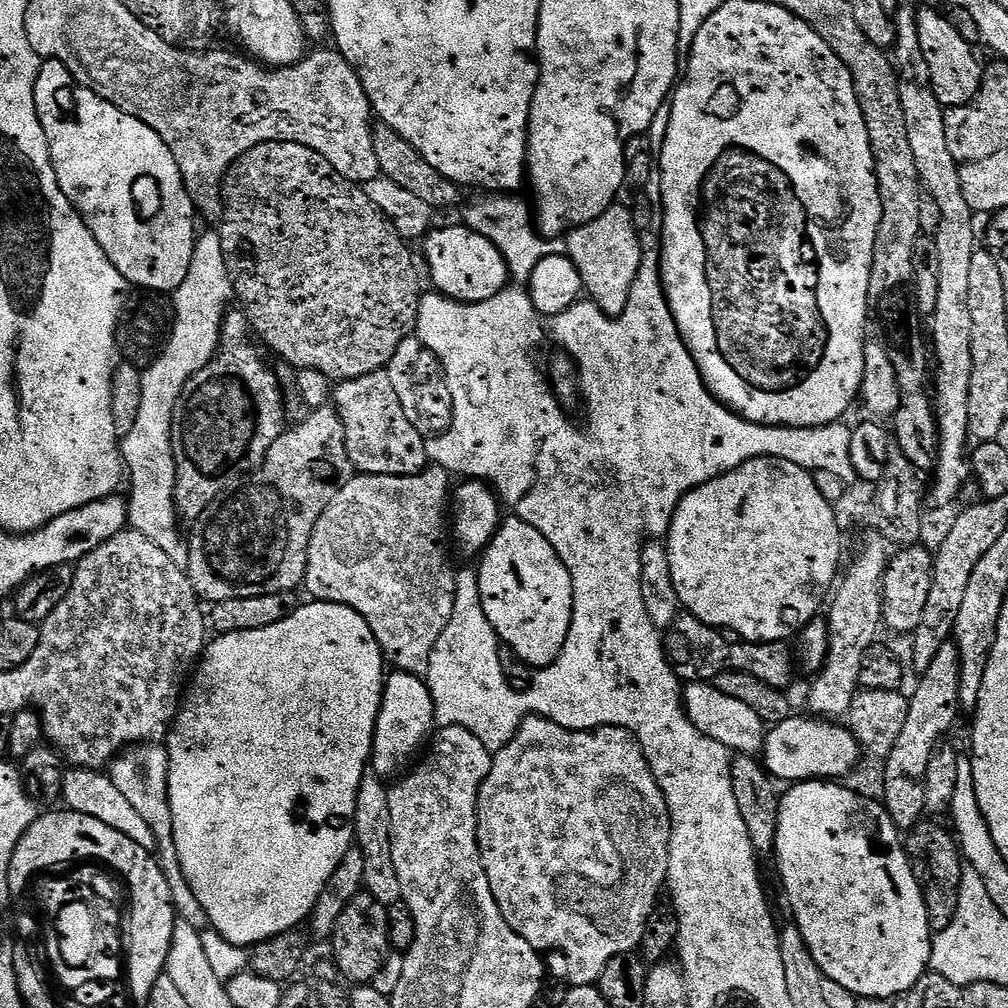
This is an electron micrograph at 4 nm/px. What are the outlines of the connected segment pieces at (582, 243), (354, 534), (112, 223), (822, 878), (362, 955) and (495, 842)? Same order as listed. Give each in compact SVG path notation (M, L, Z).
M617 202L606 209L594 222L586 222L567 233L566 255L584 283L587 299L597 304L607 316L620 316L626 310L630 298L630 286L638 278L638 266L642 255L640 236L632 221L632 212Z
M429 466L423 472L413 476L353 475L352 481L346 486L342 486L342 490L338 490L338 494L334 494L330 506L326 506L322 518L318 518L318 522L314 526L314 534L310 540L310 550L308 551L308 566L304 575L303 587L308 588L309 594L312 595L309 597L313 601L325 600L331 604L350 606L358 614L362 614L362 618L366 618L370 630L374 630L374 638L378 638L385 661L397 672L409 672L410 675L418 677L423 677L427 673L430 654L434 650L438 638L442 638L442 630L446 630L446 626L454 614L457 569L452 568L452 560L448 557L448 544L444 541L446 509L450 504L448 480L450 481L450 474L446 469L435 466Z
M44 60L36 76L34 102L42 130L46 130L46 142L58 178L58 186L73 208L84 219L90 234L102 246L106 258L125 278L129 285L149 292L175 293L190 271L190 258L194 258L194 246L198 239L198 213L170 154L170 146L146 122L118 110L110 102L98 98L89 88L71 86L64 88L66 73L62 62Z
M802 780L791 785L788 793L780 796L780 813L778 814L778 830L776 831L776 847L774 857L780 867L780 880L784 883L784 896L792 907L794 926L806 938L806 946L818 962L820 972L825 980L838 982L838 986L846 986L858 998L875 998L888 1000L903 996L905 992L911 992L912 988L926 975L932 959L932 927L928 924L926 914L926 902L920 889L920 883L916 880L914 870L908 861L908 853L902 843L901 829L890 818L890 814L884 809L883 803L868 800L855 792L852 786L843 788L843 783L830 780Z
M367 894L354 897L338 918L330 939L331 946L333 956L331 959L336 965L336 971L341 977L345 976L349 980L349 985L371 985L375 976L383 969L392 948L388 908Z
M525 716L512 741L501 752L493 755L488 777L482 782L478 794L476 829L482 866L486 870L486 878L490 878L490 890L494 890L494 902L498 902L502 918L506 918L508 925L519 936L526 938L526 942L530 942L530 946L537 952L561 952L568 959L568 976L573 985L595 985L602 970L606 970L614 957L627 952L635 953L639 949L646 922L661 899L660 891L663 893L666 888L672 819L666 806L666 798L646 762L640 743L632 733L624 728L597 728L591 732L575 732L558 726L544 716Z

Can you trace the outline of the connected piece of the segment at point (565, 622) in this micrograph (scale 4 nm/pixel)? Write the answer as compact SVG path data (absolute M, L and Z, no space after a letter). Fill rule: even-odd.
M515 518L501 523L479 560L478 586L490 626L524 663L549 668L562 654L572 629L574 586L570 570L540 531Z

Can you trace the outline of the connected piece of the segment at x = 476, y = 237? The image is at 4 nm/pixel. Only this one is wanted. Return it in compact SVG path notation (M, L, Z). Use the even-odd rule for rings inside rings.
M463 226L439 228L437 227L430 232L423 241L423 244L425 243L424 252L432 278L431 287L435 291L439 292L441 296L447 296L449 300L458 300L461 304L477 304L494 298L494 294L498 294L506 287L504 255L500 253L498 246L494 246L494 242L490 242L482 234Z

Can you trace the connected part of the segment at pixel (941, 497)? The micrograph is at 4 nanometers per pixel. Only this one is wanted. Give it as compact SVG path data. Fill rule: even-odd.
M904 6L897 7L894 17L896 21L896 43L894 45L894 67L896 70L896 81L898 82L898 98L902 104L902 114L906 122L906 138L910 138L910 151L914 153L914 166L920 175L920 187L929 192L930 197L938 202L938 207L941 210L941 221L938 224L938 230L934 237L936 243L936 256L934 256L934 263L938 266L938 302L936 308L933 310L930 323L932 323L932 340L930 336L930 348L936 351L936 368L934 364L934 419L936 421L936 431L938 433L938 445L940 444L940 453L936 456L936 477L933 478L932 484L930 480L930 500L937 504L938 507L944 508L951 500L956 500L960 496L960 491L964 488L964 483L969 483L970 480L970 433L968 427L970 426L970 374L972 373L972 327L970 326L970 306L968 305L968 295L970 294L970 258L974 258L974 254L978 251L978 244L976 244L976 228L972 225L974 214L970 210L970 206L966 206L966 197L962 195L962 182L960 181L960 165L956 163L956 159L950 154L950 148L946 146L946 126L944 125L944 113L946 109L940 105L938 98L932 89L930 82L930 70L926 66L926 58L922 54L922 42L918 38L918 26L916 25L916 12L913 9L904 8Z

